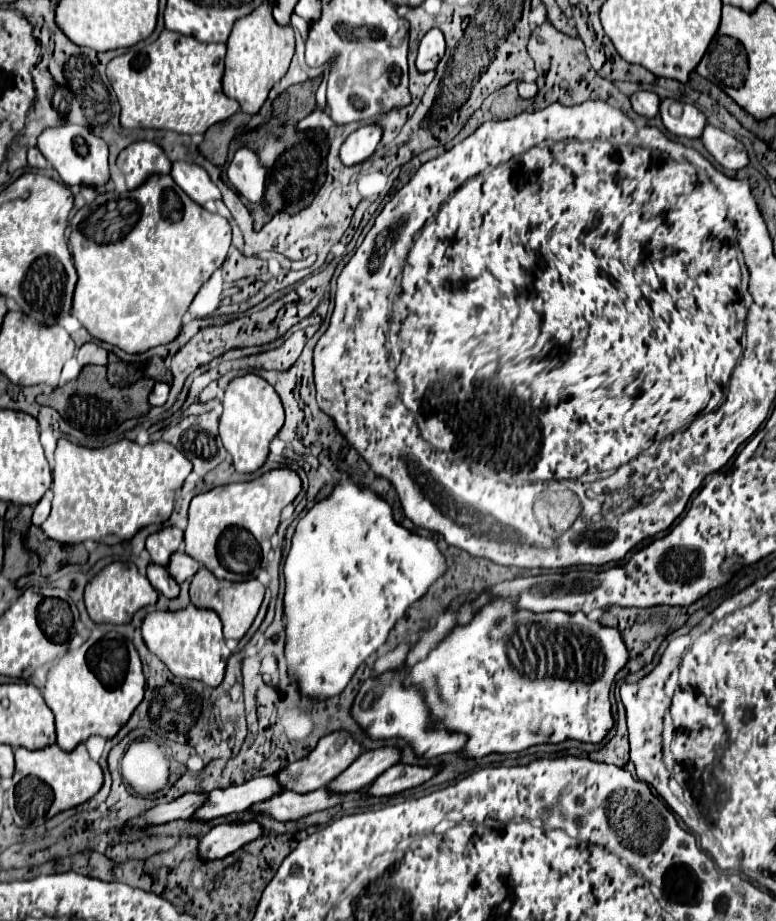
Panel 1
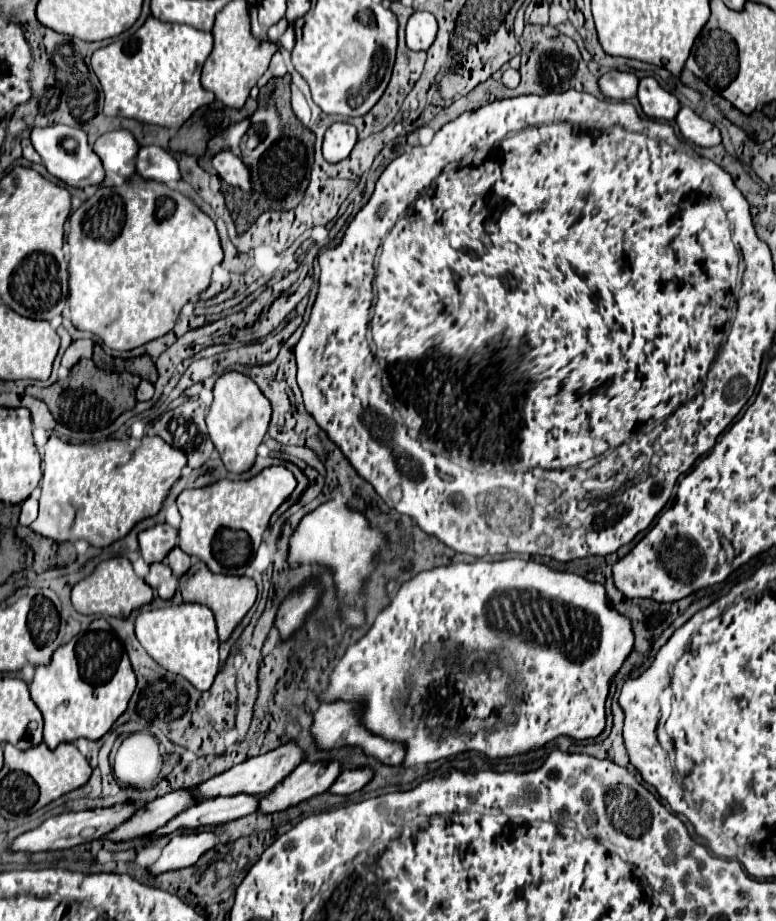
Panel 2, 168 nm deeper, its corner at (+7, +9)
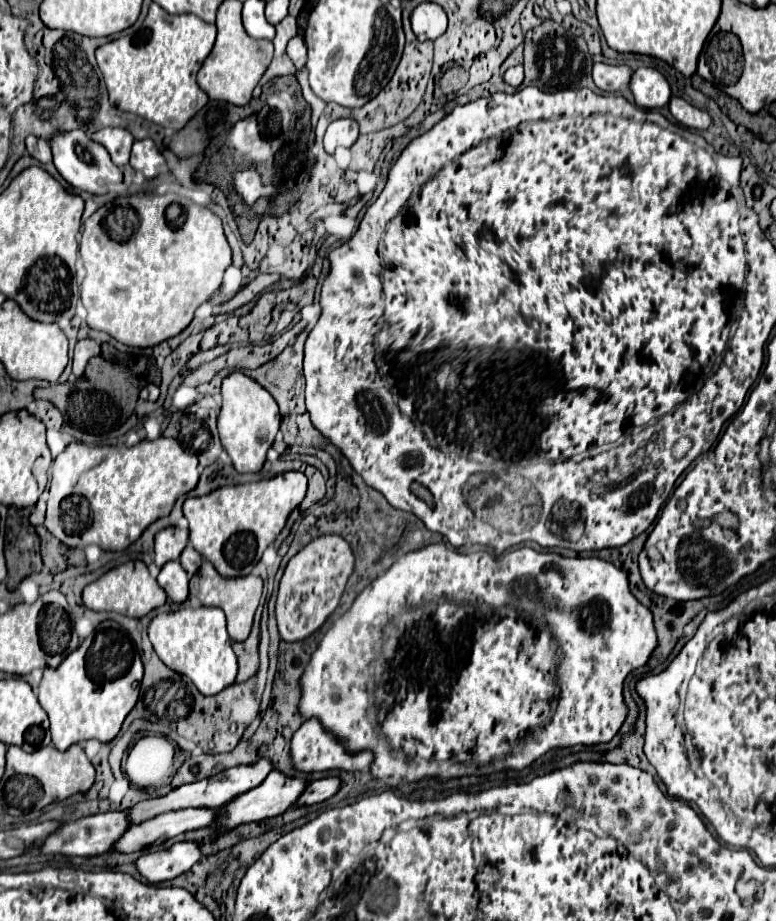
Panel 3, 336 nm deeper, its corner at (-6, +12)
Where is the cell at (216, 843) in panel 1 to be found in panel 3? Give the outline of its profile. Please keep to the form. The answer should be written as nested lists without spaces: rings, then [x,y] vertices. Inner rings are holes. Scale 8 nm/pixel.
[[[183,841],[171,845],[171,849],[159,849],[141,855],[135,861],[135,867],[139,875],[145,877],[149,883],[161,883],[171,881],[181,873],[189,871],[199,861],[199,857],[199,847],[191,841]]]

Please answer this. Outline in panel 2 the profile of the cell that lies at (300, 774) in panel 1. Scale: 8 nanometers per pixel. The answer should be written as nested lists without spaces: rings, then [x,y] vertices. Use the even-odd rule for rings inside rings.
[[[286,742],[286,746],[278,746],[262,756],[254,756],[248,758],[246,762],[232,766],[230,770],[210,778],[204,784],[198,784],[194,790],[196,798],[216,798],[216,796],[232,796],[232,794],[266,794],[266,790],[272,790],[274,786],[278,786],[278,782],[282,782],[282,778],[286,778],[286,774],[290,774],[290,770],[294,770],[294,766],[300,766],[304,762],[304,750],[296,744],[296,742]]]

